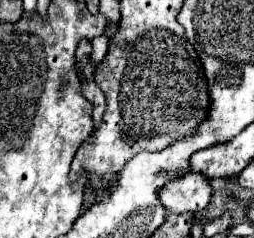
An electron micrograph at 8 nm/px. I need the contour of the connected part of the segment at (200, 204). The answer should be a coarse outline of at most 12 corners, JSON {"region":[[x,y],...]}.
{"region":[[200,172],[160,190],[168,212],[200,212],[212,186]]}

